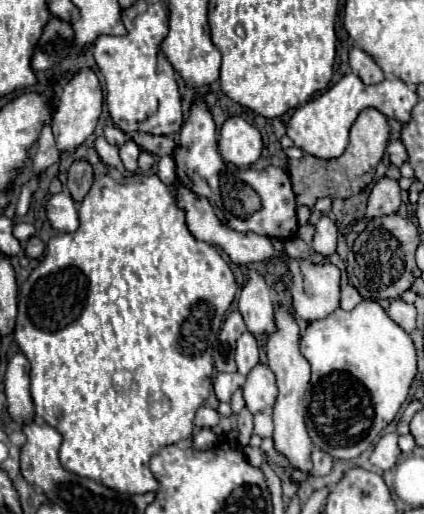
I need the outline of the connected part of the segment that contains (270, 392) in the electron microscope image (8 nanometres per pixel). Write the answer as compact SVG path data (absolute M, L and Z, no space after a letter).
M258 363L250 369L250 373L246 375L246 383L242 387L244 391L244 401L246 401L246 409L250 413L258 413L258 411L270 411L278 389L276 389L276 377L272 373L272 369L264 363Z

